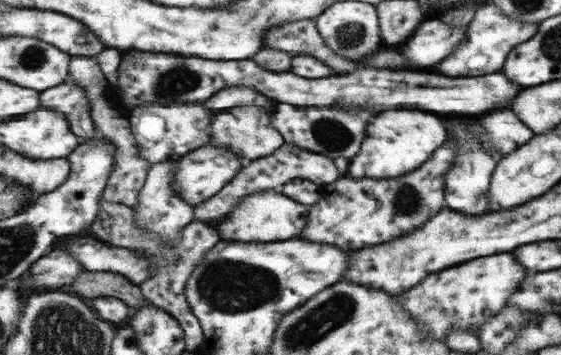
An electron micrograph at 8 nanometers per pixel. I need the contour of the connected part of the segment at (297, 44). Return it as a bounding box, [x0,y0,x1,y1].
[265,18,360,72]

